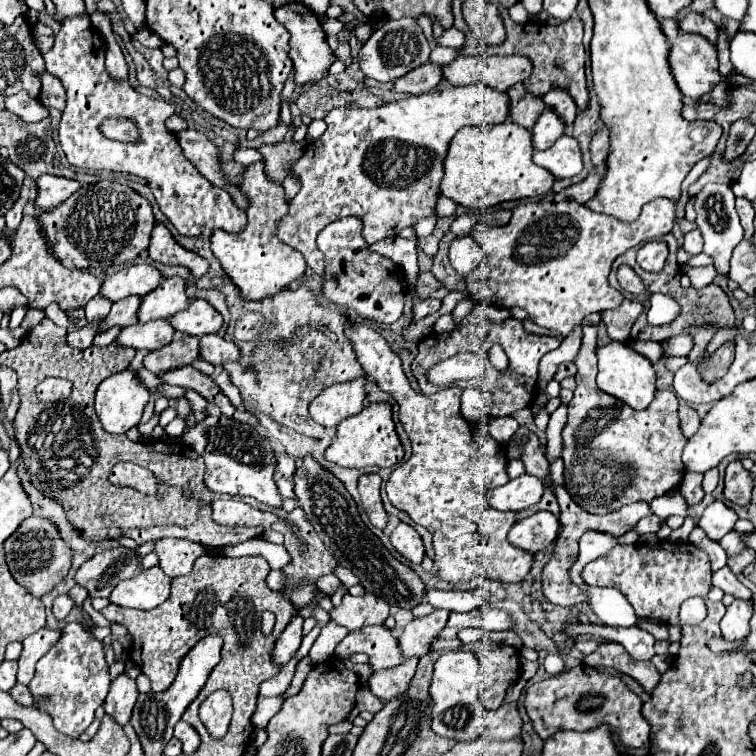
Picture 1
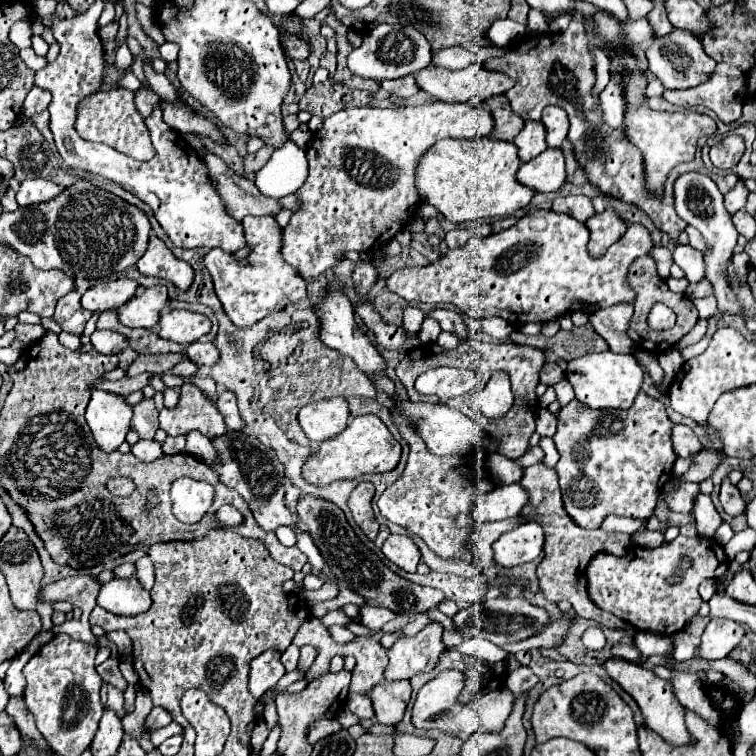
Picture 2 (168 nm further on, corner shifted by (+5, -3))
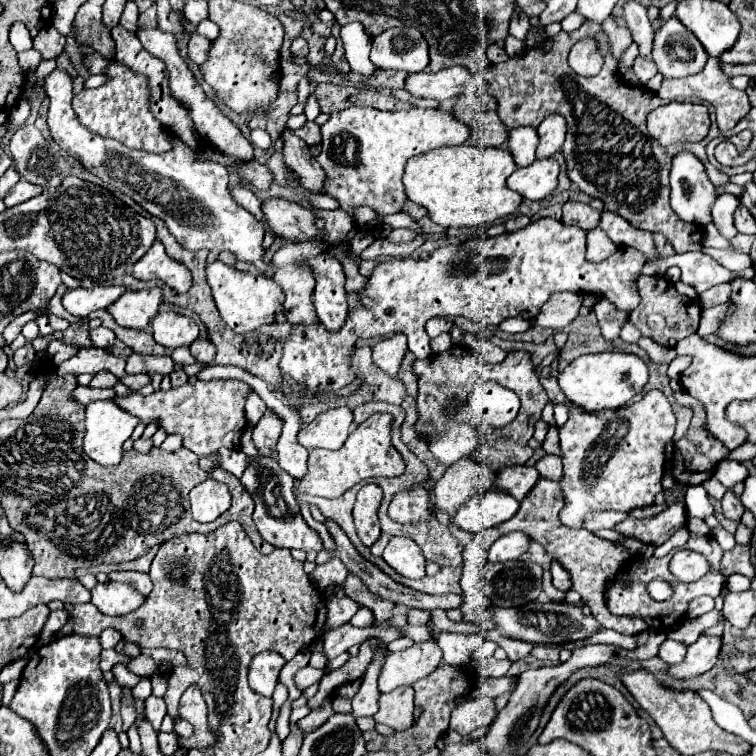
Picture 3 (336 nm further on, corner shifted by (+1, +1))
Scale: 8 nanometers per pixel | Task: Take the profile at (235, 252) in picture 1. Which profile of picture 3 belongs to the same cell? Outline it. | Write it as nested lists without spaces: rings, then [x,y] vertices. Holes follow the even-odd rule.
[[[218,260],[208,264],[206,276],[208,276],[208,286],[212,288],[214,304],[220,312],[222,320],[234,332],[244,334],[244,332],[252,332],[264,324],[284,322],[284,310],[282,310],[284,290],[272,278],[264,278],[260,274],[242,274],[242,272],[232,274],[232,268]]]

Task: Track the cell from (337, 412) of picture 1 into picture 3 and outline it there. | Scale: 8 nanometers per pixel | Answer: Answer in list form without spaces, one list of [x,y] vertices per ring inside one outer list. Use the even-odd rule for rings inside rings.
[[[340,406],[334,410],[322,412],[306,428],[298,432],[298,444],[302,444],[308,450],[314,450],[314,448],[338,450],[348,438],[350,424],[352,424],[350,408]]]

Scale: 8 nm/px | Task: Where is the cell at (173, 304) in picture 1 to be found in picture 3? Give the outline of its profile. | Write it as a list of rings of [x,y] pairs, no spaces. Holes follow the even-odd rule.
[[[152,288],[152,290],[140,290],[132,292],[126,290],[106,312],[112,314],[118,326],[124,328],[136,328],[144,330],[148,328],[152,316],[156,316],[158,308],[162,304],[162,290]]]

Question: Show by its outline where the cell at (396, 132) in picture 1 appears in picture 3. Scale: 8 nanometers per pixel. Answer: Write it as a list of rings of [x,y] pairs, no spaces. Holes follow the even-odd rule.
[[[352,106],[342,112],[330,114],[330,120],[322,126],[322,152],[316,156],[320,166],[326,170],[328,176],[328,188],[326,194],[336,198],[340,202],[340,208],[348,214],[356,206],[370,206],[378,214],[396,214],[402,210],[406,196],[404,196],[404,184],[402,174],[404,166],[412,156],[424,154],[426,150],[436,150],[442,146],[458,146],[464,144],[470,138],[470,128],[458,120],[452,120],[452,116],[444,110],[432,110],[432,108],[410,108],[400,112],[382,112],[374,108],[364,106]]]

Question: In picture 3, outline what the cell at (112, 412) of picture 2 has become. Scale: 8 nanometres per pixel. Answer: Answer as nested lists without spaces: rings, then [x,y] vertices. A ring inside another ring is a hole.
[[[112,400],[92,402],[86,408],[84,452],[100,466],[116,466],[122,460],[122,444],[130,438],[138,420],[128,416]]]

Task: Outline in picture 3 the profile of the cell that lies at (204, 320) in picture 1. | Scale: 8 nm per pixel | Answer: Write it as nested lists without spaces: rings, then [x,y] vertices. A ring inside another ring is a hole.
[[[160,312],[152,320],[152,336],[164,348],[178,348],[190,346],[198,338],[198,326],[192,318],[174,314],[174,312]]]

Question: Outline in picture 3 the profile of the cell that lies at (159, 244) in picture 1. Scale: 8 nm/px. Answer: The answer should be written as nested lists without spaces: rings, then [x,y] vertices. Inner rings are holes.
[[[154,242],[148,254],[132,266],[132,276],[138,280],[158,278],[172,290],[176,290],[176,294],[184,294],[192,286],[192,276],[188,268],[184,268],[184,264],[172,262],[160,242]]]

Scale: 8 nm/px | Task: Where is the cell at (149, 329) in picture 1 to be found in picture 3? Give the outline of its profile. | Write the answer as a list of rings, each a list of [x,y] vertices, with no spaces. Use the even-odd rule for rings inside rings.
[[[100,326],[100,328],[92,328],[92,330],[90,330],[90,342],[92,342],[92,346],[96,346],[96,348],[112,346],[114,340],[116,340],[114,332],[108,330],[108,328],[104,328],[104,326]]]

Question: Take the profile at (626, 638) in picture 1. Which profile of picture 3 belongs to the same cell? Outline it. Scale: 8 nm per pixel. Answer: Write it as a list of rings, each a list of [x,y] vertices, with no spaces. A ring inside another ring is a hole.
[[[666,640],[662,646],[660,646],[660,652],[658,656],[666,662],[666,664],[678,664],[680,660],[684,660],[687,647],[676,640]]]

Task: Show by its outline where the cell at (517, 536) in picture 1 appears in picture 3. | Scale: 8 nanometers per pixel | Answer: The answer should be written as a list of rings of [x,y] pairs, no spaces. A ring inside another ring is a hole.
[[[510,532],[508,536],[498,538],[488,554],[488,562],[508,562],[516,560],[520,554],[528,550],[530,538],[526,538],[522,532]]]

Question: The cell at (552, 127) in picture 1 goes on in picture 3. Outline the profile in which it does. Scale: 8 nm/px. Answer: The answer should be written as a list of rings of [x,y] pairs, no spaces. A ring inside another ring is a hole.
[[[516,128],[508,134],[506,148],[518,168],[530,166],[532,160],[536,160],[536,140],[538,132],[534,128]]]

